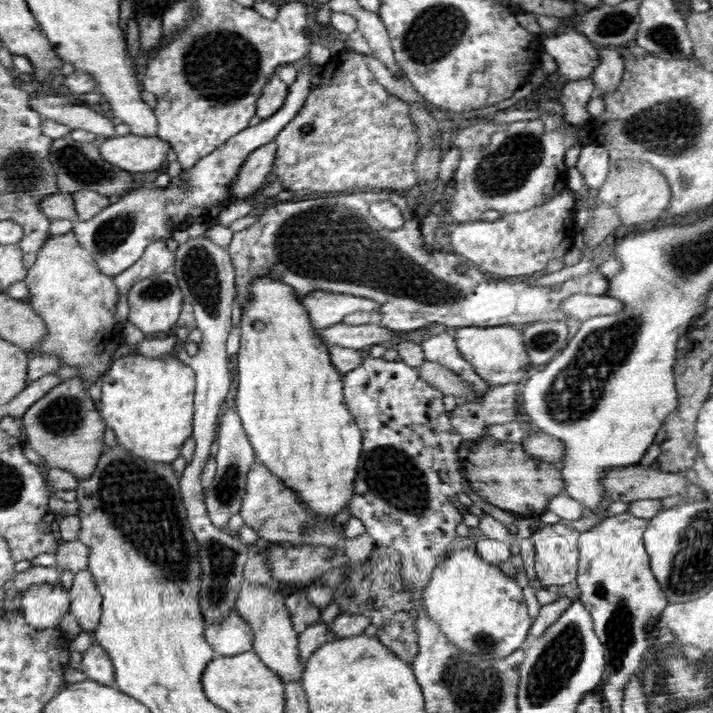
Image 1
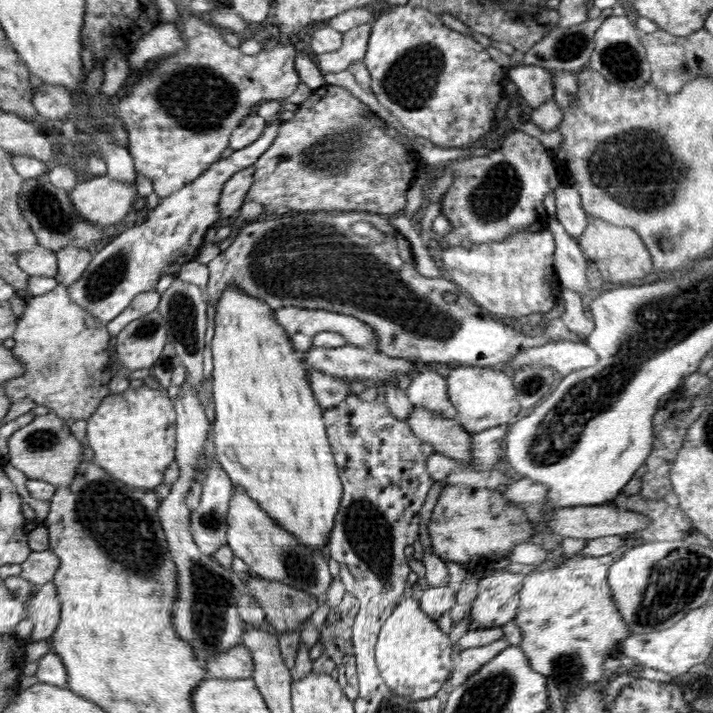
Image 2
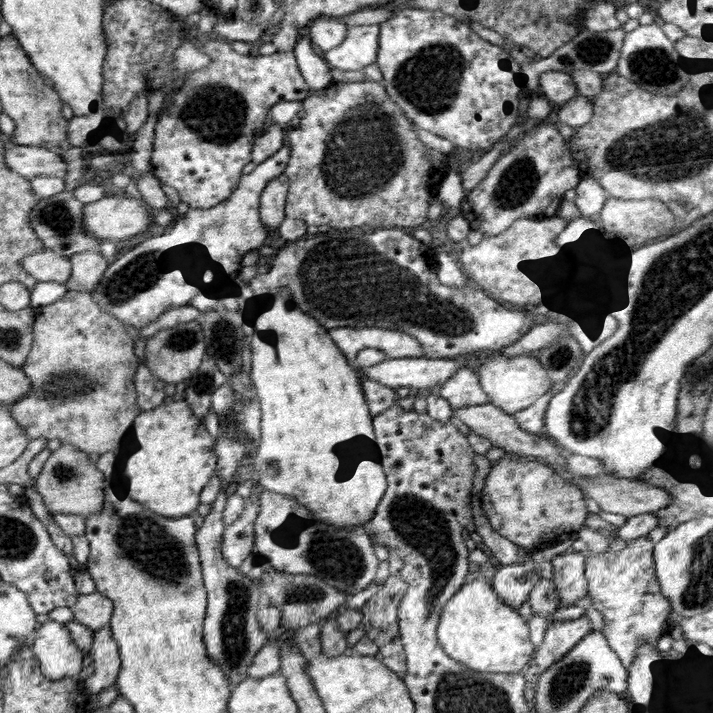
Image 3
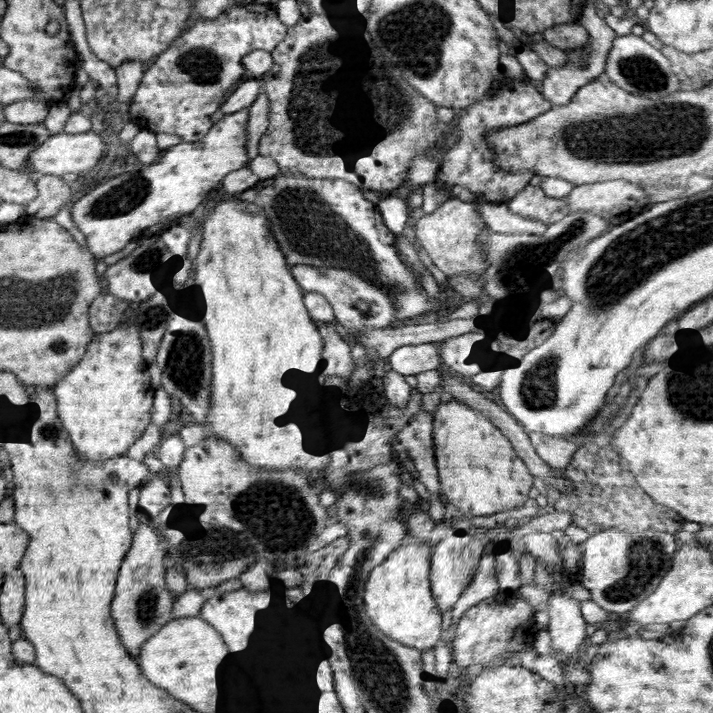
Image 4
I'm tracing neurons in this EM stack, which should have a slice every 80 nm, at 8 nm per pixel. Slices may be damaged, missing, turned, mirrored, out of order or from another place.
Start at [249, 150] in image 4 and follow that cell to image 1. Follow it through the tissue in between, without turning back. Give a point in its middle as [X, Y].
[256, 169]

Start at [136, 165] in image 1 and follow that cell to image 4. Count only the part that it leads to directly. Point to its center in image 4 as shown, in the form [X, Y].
[70, 153]

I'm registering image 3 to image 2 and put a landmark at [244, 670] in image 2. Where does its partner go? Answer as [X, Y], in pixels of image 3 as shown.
[264, 669]

